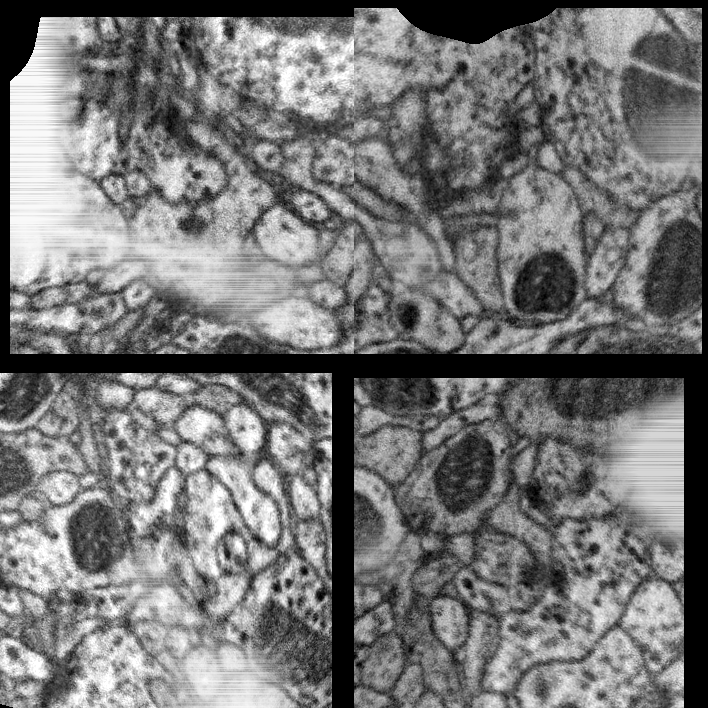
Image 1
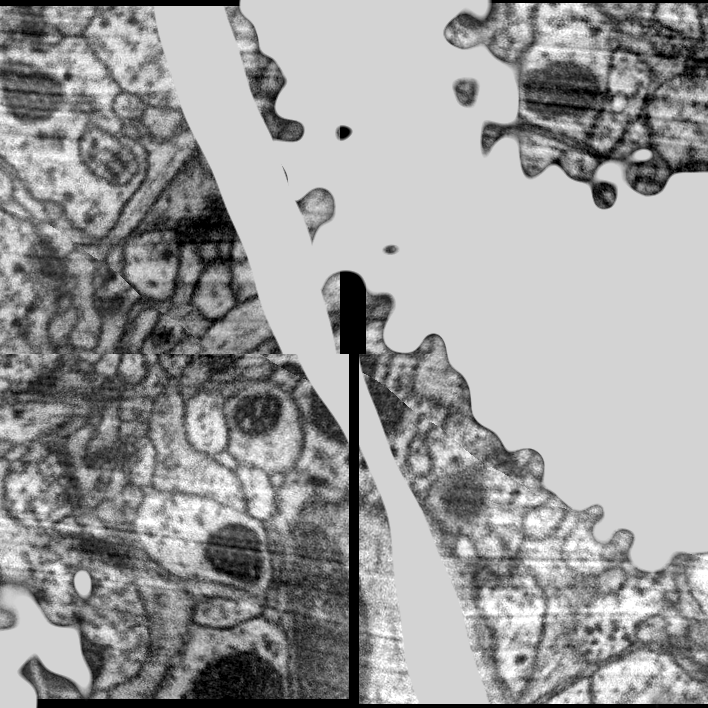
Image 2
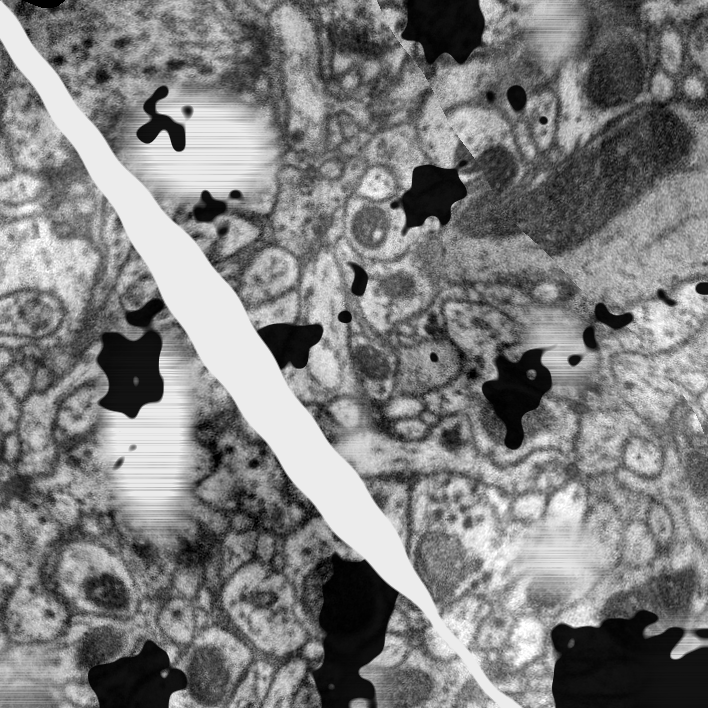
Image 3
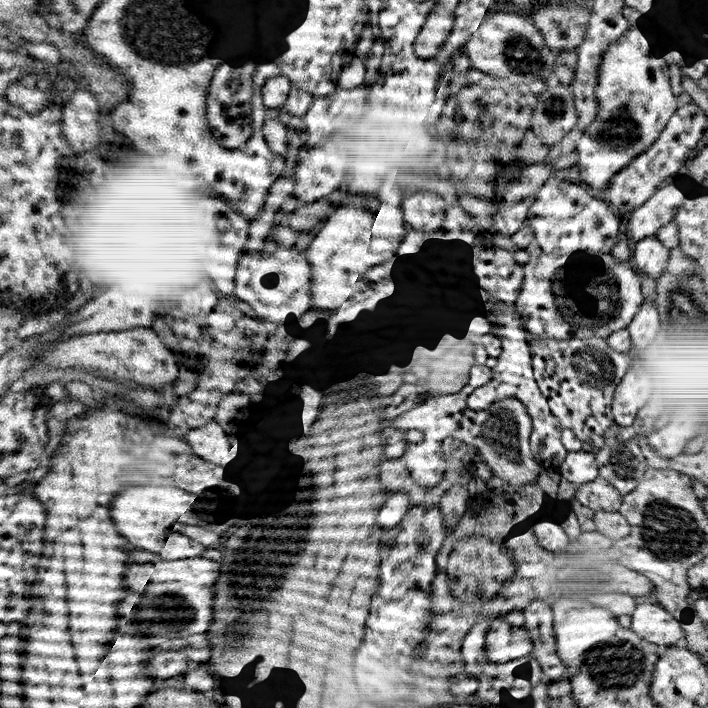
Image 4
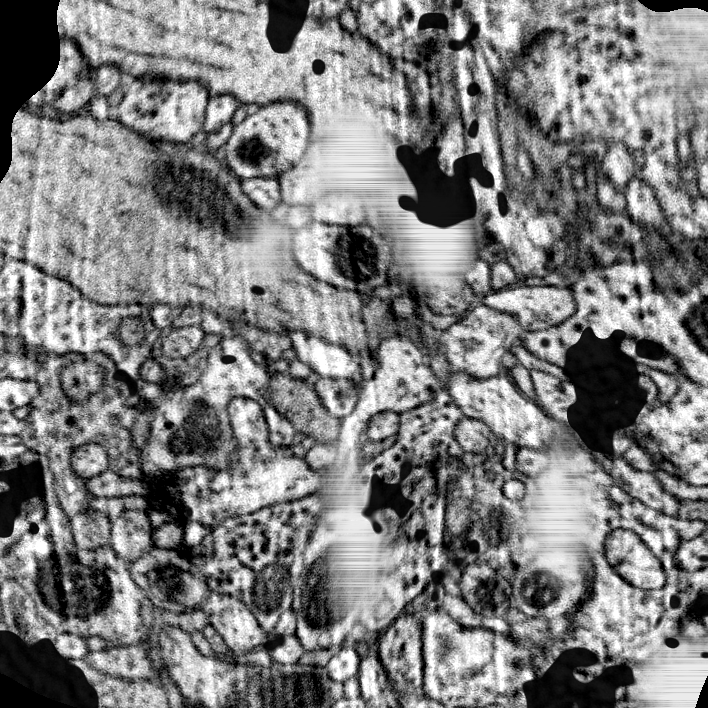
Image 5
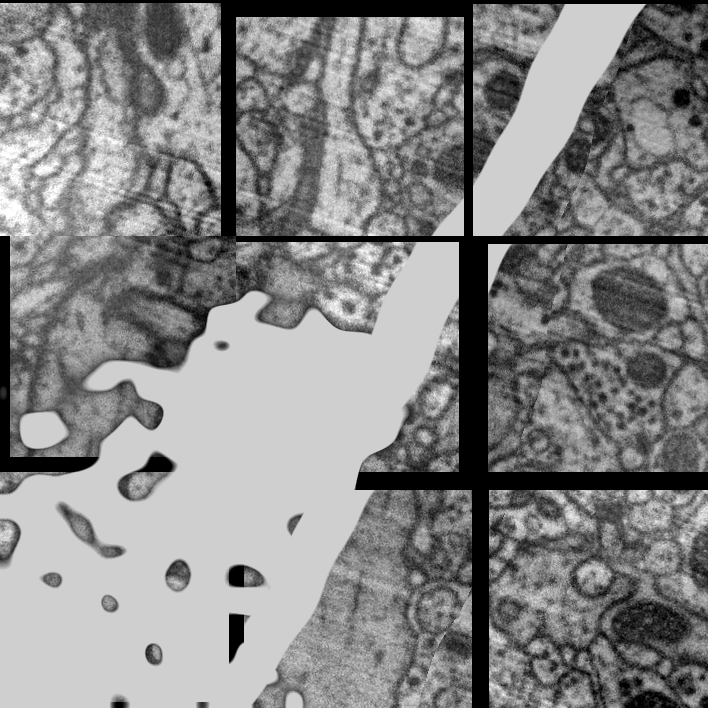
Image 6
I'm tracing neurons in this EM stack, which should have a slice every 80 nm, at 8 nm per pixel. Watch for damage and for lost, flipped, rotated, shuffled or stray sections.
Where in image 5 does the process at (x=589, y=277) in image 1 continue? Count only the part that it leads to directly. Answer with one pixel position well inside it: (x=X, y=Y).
(x=217, y=113)

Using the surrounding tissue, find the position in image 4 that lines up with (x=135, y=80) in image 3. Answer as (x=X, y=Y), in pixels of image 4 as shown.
(x=41, y=212)

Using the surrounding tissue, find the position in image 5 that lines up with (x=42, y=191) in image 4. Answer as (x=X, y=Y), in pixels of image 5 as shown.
(x=607, y=135)

